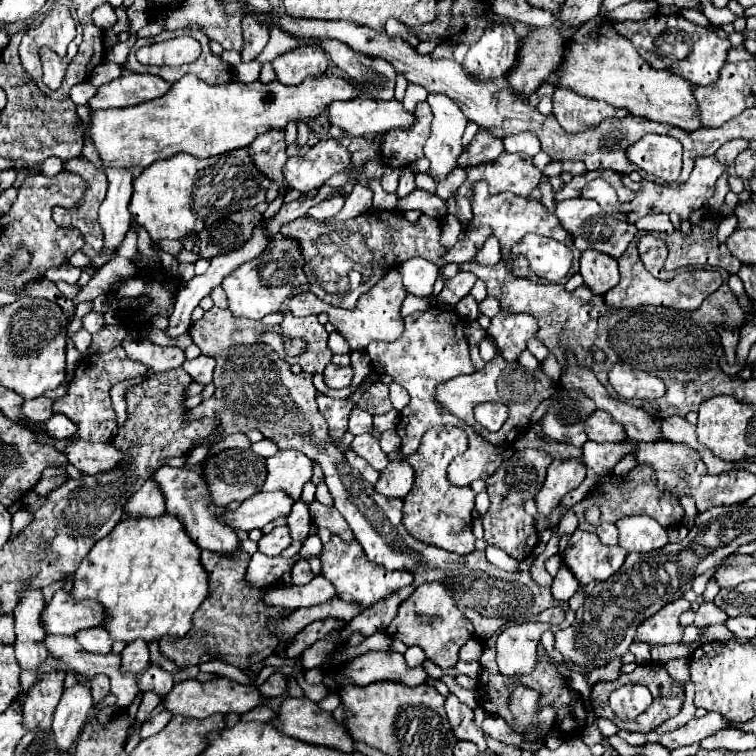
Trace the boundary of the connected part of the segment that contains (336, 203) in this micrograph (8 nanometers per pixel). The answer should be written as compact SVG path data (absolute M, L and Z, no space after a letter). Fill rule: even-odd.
M327 199L327 201L321 201L319 205L315 205L315 207L309 209L309 217L313 217L313 219L335 217L341 211L343 203L345 203L345 199Z

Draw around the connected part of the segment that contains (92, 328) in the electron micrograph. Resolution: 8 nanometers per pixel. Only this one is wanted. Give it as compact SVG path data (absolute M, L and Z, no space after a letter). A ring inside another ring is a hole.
M91 311L89 315L85 315L85 317L83 317L83 327L85 327L89 333L97 333L97 331L99 331L103 325L105 325L103 313Z

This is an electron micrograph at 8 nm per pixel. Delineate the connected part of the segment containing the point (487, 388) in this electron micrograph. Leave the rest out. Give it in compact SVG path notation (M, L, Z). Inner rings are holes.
M497 355L495 359L491 359L481 371L475 371L471 375L461 375L455 377L447 383L443 383L441 387L437 387L437 401L443 403L443 407L457 415L459 419L463 419L467 425L475 427L475 431L487 439L493 445L503 445L505 441L515 441L525 429L529 429L529 417L531 413L539 407L541 401L549 399L557 389L557 383L553 379L549 379L543 369L539 367L537 371L527 371L525 367L521 367L519 363L513 361L505 361L501 355ZM485 401L499 401L505 403L509 407L509 423L505 423L505 427L501 427L501 431L497 433L487 433L473 417L473 407Z

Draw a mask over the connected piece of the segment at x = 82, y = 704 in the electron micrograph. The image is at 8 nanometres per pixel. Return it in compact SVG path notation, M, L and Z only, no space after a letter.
M75 683L73 687L63 691L51 725L51 733L59 751L69 751L71 745L77 741L91 707L93 697L87 685Z

